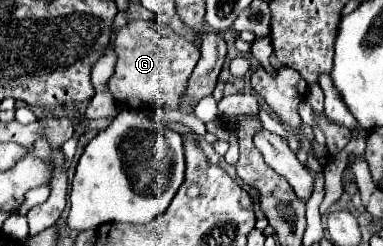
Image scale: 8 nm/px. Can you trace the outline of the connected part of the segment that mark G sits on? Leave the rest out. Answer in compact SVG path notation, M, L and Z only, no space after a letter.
M142 19L128 21L122 29L118 29L112 45L118 61L106 89L118 103L128 105L130 109L142 109L144 105L174 109L178 105L186 81L200 59L200 49L196 45L188 45L188 41L176 35L170 25L158 25L156 21Z

